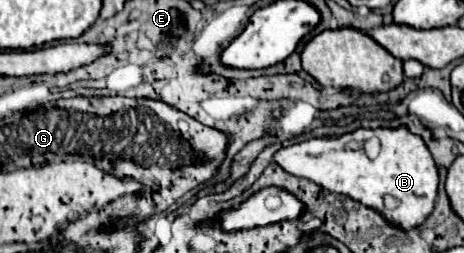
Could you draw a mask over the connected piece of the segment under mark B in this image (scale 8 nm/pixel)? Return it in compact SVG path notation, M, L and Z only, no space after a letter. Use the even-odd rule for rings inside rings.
M405 125L393 129L355 129L341 137L313 137L289 147L281 147L273 155L273 161L291 175L305 177L323 189L347 195L381 211L387 221L403 229L421 225L421 221L425 221L425 217L433 211L437 197L439 175L433 157L423 139L411 133ZM371 137L379 137L381 141L381 151L375 159L369 159L363 149L353 149L353 143L363 143Z

